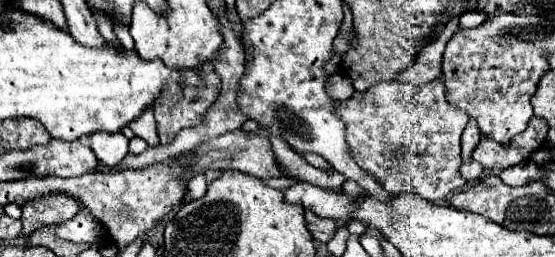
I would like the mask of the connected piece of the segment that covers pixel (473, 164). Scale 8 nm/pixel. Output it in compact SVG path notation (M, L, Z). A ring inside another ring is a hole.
M471 159L471 161L463 161L461 167L459 167L459 171L461 171L461 175L465 179L477 179L483 173L483 165Z

